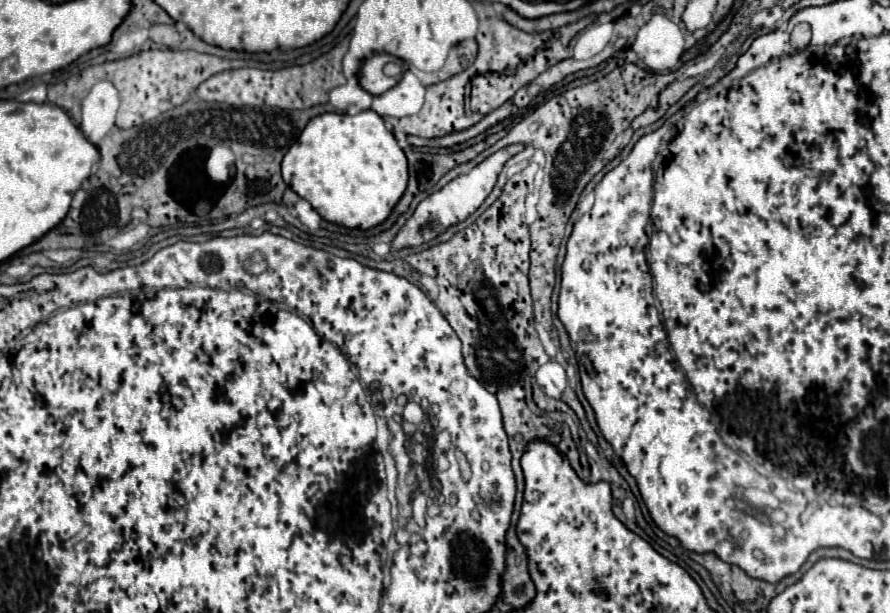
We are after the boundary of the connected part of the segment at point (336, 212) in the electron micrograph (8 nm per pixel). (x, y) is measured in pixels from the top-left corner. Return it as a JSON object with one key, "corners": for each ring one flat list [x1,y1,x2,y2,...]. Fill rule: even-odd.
{"corners":[[371,110,359,112,355,116,327,112,311,118,297,142,285,154,281,172,291,190,307,200,319,212,319,216,345,228,369,230,381,224,391,214,393,206,399,202,407,188,407,158,399,148,395,136,385,128,383,118]]}

